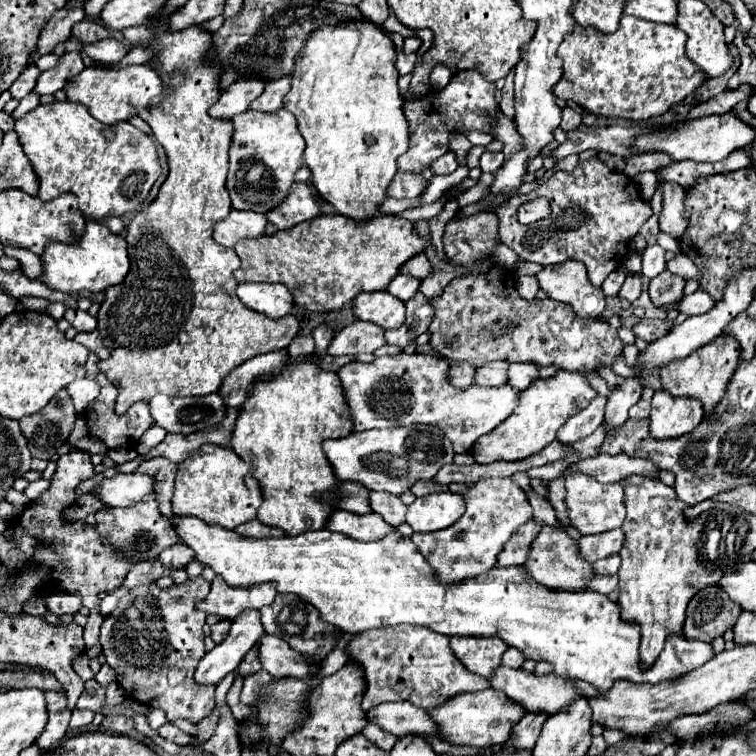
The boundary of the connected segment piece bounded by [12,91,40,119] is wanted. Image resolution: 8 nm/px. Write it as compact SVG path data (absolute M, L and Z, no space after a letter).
M30 93L30 95L26 95L22 101L20 101L20 105L14 109L14 113L12 113L12 117L16 117L16 119L20 119L24 113L28 113L30 109L34 109L36 105L40 105L40 97L38 97L38 93Z

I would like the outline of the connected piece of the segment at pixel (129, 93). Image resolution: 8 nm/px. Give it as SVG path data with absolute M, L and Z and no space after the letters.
M116 65L112 67L86 67L82 73L74 75L66 83L66 95L70 101L78 101L86 105L98 121L106 125L114 125L118 121L128 121L138 115L140 109L152 107L160 103L162 79L154 69L146 65Z

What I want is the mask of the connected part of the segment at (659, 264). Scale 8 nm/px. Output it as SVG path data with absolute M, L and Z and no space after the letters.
M660 245L646 247L642 255L642 275L648 279L654 279L658 273L666 269L666 259L664 259L664 249Z

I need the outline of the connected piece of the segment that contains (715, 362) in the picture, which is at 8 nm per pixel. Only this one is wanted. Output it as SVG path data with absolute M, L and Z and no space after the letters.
M720 335L718 339L710 341L706 347L700 347L698 351L690 353L686 359L678 359L678 361L670 361L668 365L664 365L660 369L660 381L662 381L662 387L668 389L672 395L676 397L682 397L682 395L688 395L688 397L698 397L702 403L704 403L704 411L708 415L708 411L714 409L714 403L718 403L718 399L722 399L724 391L726 391L726 383L730 383L730 375L734 375L734 367L740 363L740 347L738 347L738 341L734 341L730 335Z

